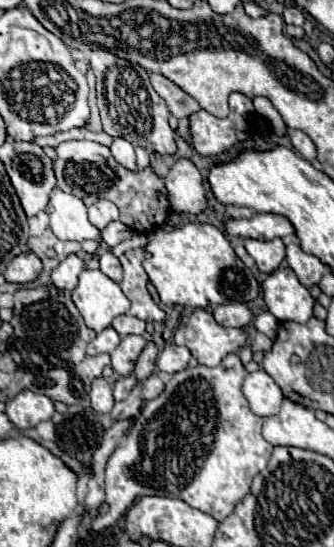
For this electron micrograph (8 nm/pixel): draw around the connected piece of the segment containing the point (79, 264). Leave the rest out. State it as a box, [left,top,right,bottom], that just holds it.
[52,255,84,291]

